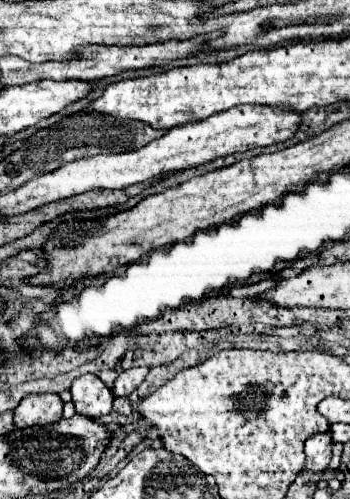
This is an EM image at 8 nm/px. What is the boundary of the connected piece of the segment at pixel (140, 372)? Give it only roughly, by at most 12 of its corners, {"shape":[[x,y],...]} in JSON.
{"shape":[[131,368],[119,374],[115,396],[129,396],[147,376],[149,368]]}

